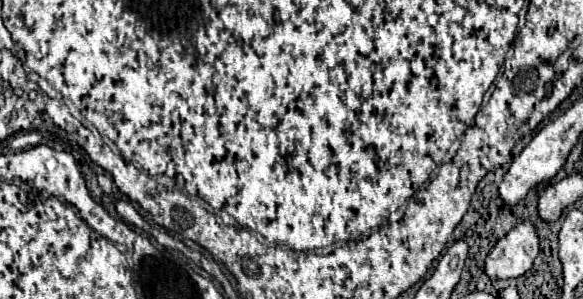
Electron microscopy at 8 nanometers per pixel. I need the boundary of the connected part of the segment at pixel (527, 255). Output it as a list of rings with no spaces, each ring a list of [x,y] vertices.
[[[522,221],[502,237],[486,257],[484,271],[490,279],[520,277],[538,257],[538,233],[532,221]]]

